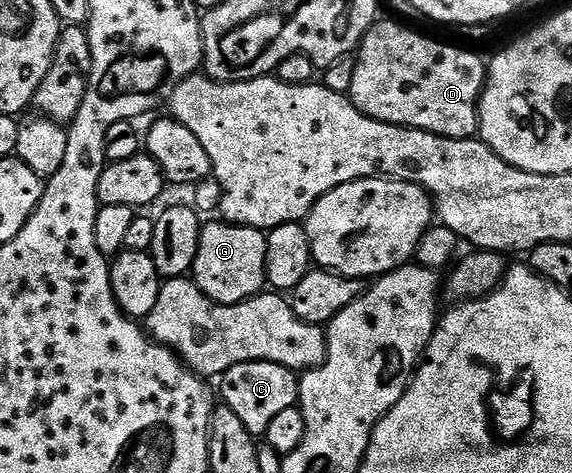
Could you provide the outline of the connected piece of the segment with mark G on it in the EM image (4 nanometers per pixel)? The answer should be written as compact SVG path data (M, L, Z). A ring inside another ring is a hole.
M228 221L206 222L201 229L199 249L193 262L192 278L214 303L241 303L266 286L266 232L259 227L242 227Z

